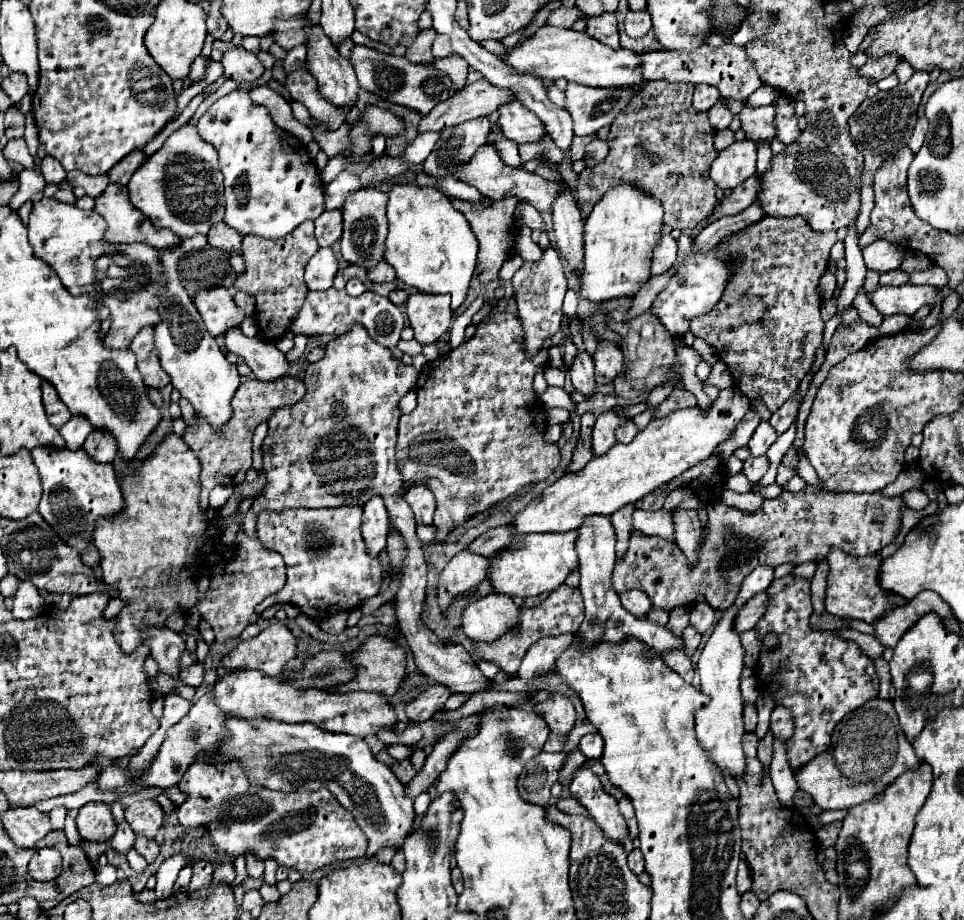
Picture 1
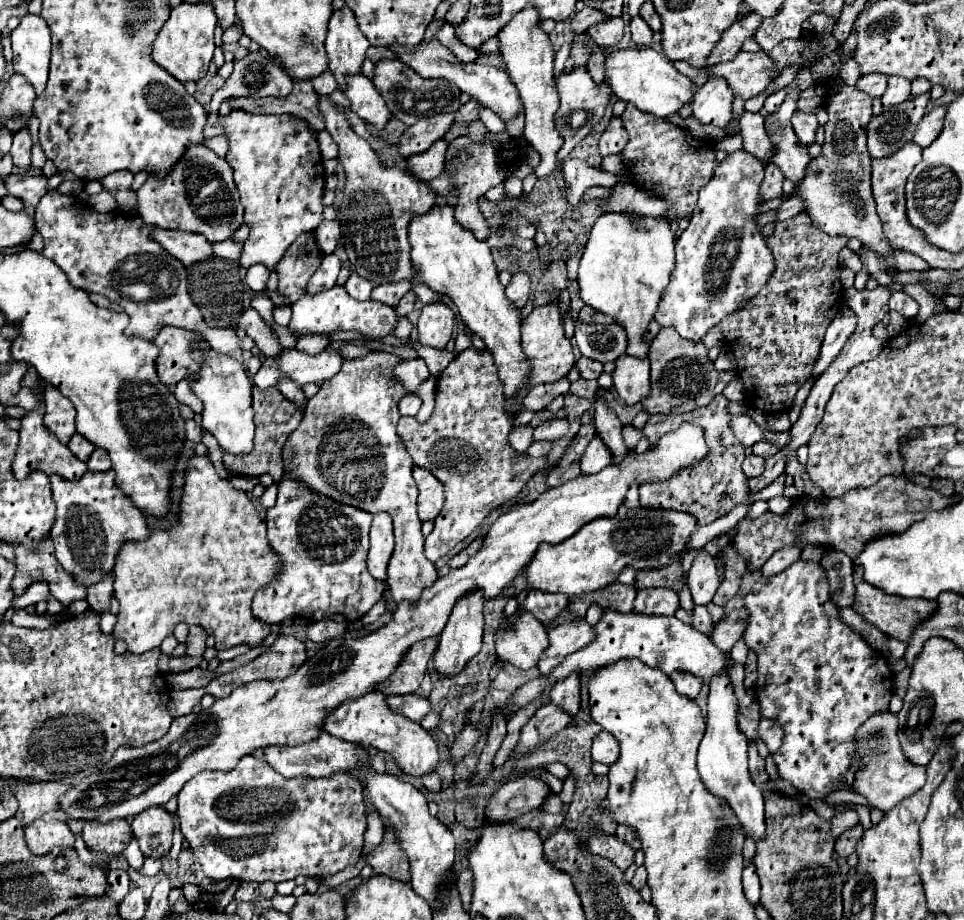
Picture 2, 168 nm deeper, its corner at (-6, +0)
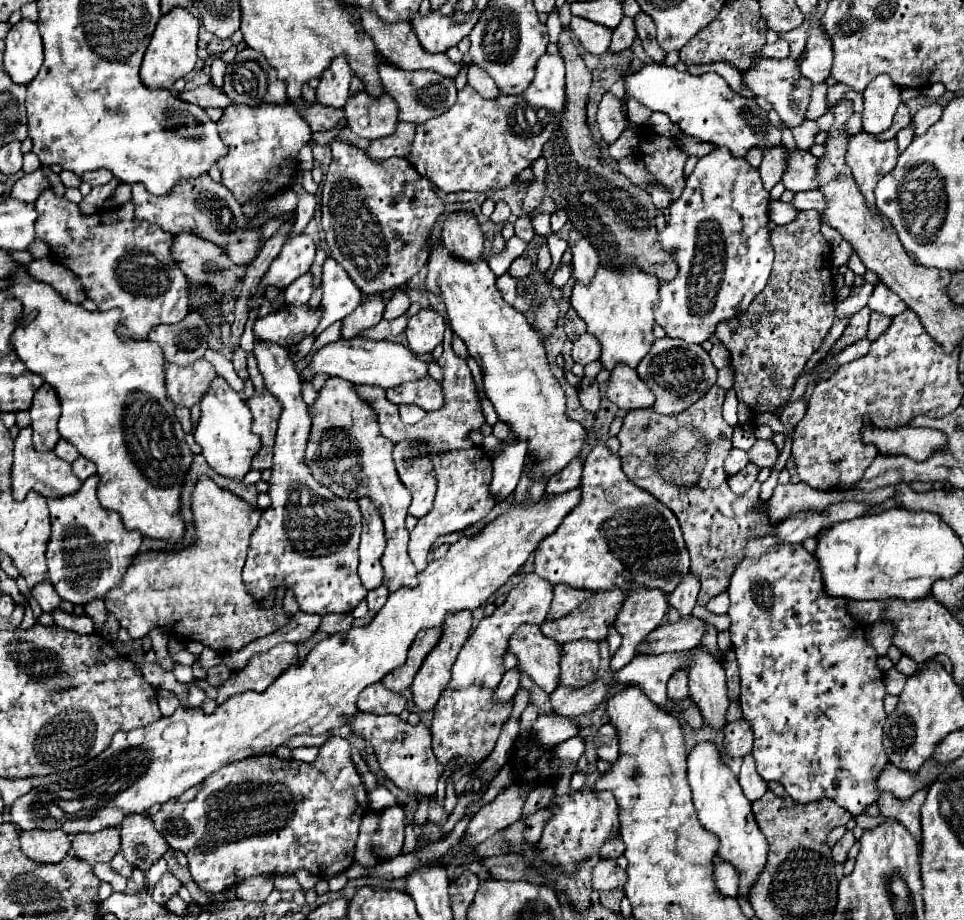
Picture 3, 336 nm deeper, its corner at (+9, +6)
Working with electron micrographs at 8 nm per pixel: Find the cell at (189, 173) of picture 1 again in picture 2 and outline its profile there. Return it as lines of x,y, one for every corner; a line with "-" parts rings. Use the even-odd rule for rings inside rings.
192,145
164,181
160,181
160,177
148,177
148,181
136,191
136,197
136,209
144,223
162,229
202,233
210,243
228,239
232,231
242,225
244,207
232,179
232,167
206,145

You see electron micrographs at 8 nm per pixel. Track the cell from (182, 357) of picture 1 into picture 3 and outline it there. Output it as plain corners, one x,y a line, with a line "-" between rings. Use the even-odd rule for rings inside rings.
217,375
217,379
211,383
211,389
201,399
201,419
195,431
195,441
203,449
203,457
207,459
209,467
233,481
243,481
243,477
251,471
253,455
261,449
261,439
251,431
253,415
247,407
247,403
235,393
229,383

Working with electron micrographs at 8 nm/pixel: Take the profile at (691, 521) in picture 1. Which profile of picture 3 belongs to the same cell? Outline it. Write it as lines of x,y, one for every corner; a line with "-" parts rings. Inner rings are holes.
691,573
677,585
677,589
669,595
669,605
677,609
681,617
689,617
693,613
693,607
697,605
697,593
699,593
699,579
695,579

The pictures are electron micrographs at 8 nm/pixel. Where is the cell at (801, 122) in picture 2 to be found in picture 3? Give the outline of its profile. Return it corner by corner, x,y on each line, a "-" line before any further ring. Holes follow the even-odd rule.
805,121
803,125
793,127
791,133
793,133
795,141
797,141
797,147
809,151
815,145
815,135
819,133
819,127
817,127
815,121

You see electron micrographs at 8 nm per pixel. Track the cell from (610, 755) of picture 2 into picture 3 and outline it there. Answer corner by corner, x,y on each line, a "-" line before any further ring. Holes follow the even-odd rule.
603,725
595,737
595,747
599,759
615,763
619,759
619,733
613,725

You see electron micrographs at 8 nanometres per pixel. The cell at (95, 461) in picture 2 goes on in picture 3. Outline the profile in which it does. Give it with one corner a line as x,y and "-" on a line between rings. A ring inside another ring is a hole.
79,457
79,459
73,463
73,473
75,473
81,481
85,481
87,477
91,477
91,475
97,473
97,467
95,467
95,463
91,463
89,459

